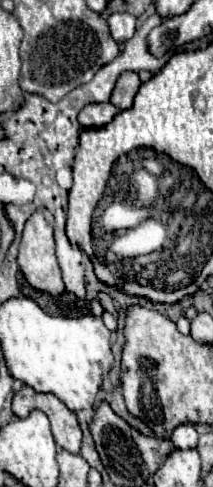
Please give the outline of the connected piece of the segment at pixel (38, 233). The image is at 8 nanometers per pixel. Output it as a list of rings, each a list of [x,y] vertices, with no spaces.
[[[40,207],[32,213],[32,217],[24,225],[24,233],[22,233],[22,239],[20,239],[18,265],[20,265],[26,281],[34,289],[46,291],[50,295],[60,295],[60,293],[64,293],[64,281],[62,281],[62,271],[58,267],[58,259],[56,259],[56,253],[54,253],[52,227],[54,227],[54,217],[46,207]]]

